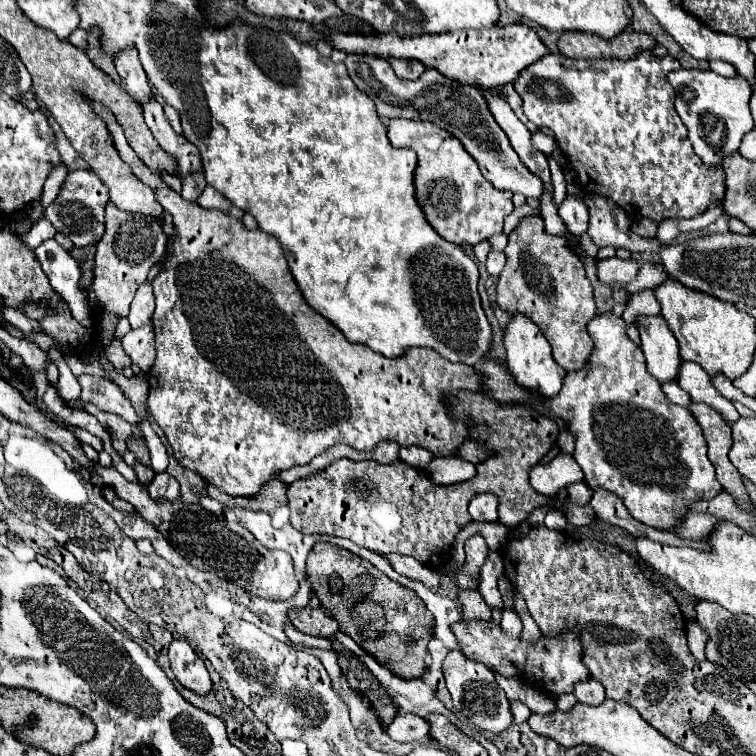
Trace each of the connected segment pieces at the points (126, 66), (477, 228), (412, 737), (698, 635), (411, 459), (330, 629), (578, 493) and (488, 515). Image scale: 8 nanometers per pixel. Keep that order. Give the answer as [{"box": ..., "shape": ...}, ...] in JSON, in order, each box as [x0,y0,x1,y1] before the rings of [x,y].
[{"box":[114,48,154,104],"shape":[[[126,48],[126,52],[120,52],[120,56],[116,56],[114,62],[116,62],[116,70],[122,78],[122,88],[138,104],[146,104],[146,102],[154,100],[154,92],[146,80],[146,72],[142,70],[142,64],[140,64],[134,48]]]},{"box":[388,118,514,246],"shape":[[[394,118],[388,124],[388,138],[396,148],[412,148],[418,156],[414,172],[416,200],[426,214],[428,224],[436,234],[456,246],[478,244],[504,228],[504,218],[514,210],[512,192],[494,188],[480,172],[474,158],[464,150],[464,146],[450,136],[446,130],[422,122]]]},{"box":[386,714,430,743],"shape":[[[398,714],[386,732],[396,742],[423,743],[430,740],[430,724],[416,714]]]},{"box":[686,622,706,660],"shape":[[[690,622],[688,628],[686,628],[686,632],[688,632],[688,648],[690,648],[690,652],[694,654],[696,660],[704,660],[704,658],[706,658],[706,656],[704,656],[706,634],[702,632],[702,628],[698,628],[696,622]]]},{"box":[400,446,434,468],"shape":[[[420,446],[400,448],[400,460],[406,464],[414,464],[414,468],[426,468],[432,458],[434,458],[434,454],[426,448],[420,448]]]},{"box":[288,608,338,638],"shape":[[[302,608],[288,614],[290,622],[304,634],[318,638],[332,638],[338,632],[338,624],[332,616],[328,616],[322,608]]]},{"box":[568,482,590,506],"shape":[[[576,482],[576,484],[572,484],[572,486],[568,488],[568,498],[570,498],[574,504],[578,504],[578,506],[588,504],[588,500],[590,500],[590,488],[588,488],[588,484],[586,484],[586,482]]]},{"box":[468,494,498,522],"shape":[[[476,494],[468,506],[472,520],[476,522],[490,522],[498,520],[498,498],[494,494]]]}]

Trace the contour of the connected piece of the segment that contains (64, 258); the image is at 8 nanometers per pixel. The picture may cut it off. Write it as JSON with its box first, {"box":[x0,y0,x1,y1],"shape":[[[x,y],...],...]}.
{"box":[34,240,94,324],"shape":[[[44,240],[40,246],[34,248],[42,270],[50,278],[50,284],[56,292],[62,294],[62,298],[70,304],[70,310],[82,324],[94,324],[86,296],[82,296],[82,290],[78,286],[80,280],[80,268],[78,260],[74,260],[62,246],[56,244],[56,240]]]}

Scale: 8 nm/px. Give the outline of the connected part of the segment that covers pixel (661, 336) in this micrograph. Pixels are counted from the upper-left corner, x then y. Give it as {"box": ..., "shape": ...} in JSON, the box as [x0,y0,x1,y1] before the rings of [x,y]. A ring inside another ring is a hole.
{"box":[638,316,680,382],"shape":[[[638,316],[642,352],[646,356],[648,372],[660,382],[678,382],[680,354],[678,342],[668,324],[660,316]],[[646,324],[646,326],[644,326]]]}

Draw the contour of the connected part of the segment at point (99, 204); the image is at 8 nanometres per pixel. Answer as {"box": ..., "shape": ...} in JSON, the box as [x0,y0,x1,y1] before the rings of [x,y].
{"box":[44,170,108,246],"shape":[[[72,170],[68,172],[56,200],[46,206],[44,218],[54,224],[58,232],[68,236],[76,246],[96,244],[104,232],[104,206],[108,204],[108,188],[98,180],[90,170]]]}

